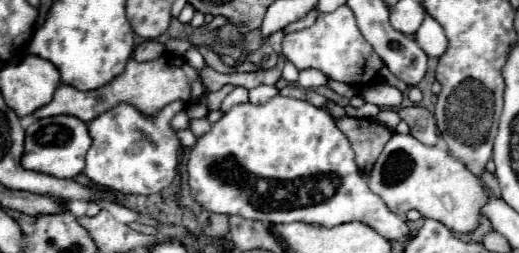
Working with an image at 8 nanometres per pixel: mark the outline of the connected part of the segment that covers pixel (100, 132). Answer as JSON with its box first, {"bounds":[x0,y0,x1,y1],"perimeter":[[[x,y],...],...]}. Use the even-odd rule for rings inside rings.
{"bounds":[83,100,185,196],"perimeter":[[[175,100],[173,104],[167,104],[157,114],[157,118],[147,118],[143,112],[139,112],[131,104],[119,104],[119,106],[113,106],[109,112],[103,112],[101,116],[97,116],[87,124],[89,136],[93,138],[93,146],[87,152],[83,174],[93,184],[107,190],[115,190],[125,196],[129,194],[147,196],[147,194],[161,192],[173,182],[177,174],[179,140],[175,132],[169,128],[169,122],[183,108],[185,108],[185,102]],[[153,132],[155,132],[157,144],[155,144]],[[131,146],[137,146],[137,148],[131,148]]]}

